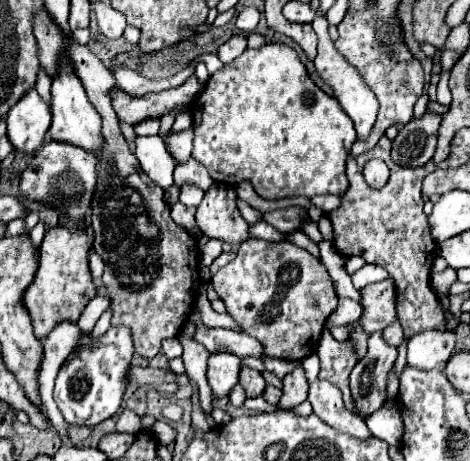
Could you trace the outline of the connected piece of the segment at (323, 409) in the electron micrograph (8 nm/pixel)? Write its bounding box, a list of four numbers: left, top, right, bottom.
[302,354,372,438]

